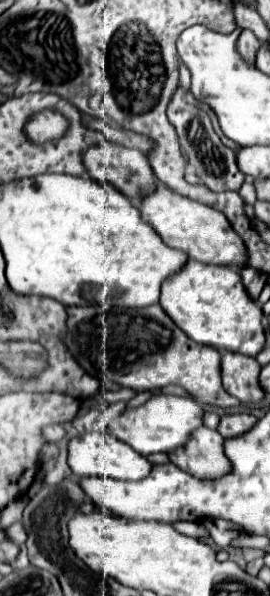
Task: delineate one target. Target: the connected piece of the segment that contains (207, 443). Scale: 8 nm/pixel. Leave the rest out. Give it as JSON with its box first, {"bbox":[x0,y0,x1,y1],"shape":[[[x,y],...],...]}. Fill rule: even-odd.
{"bbox":[168,428,230,478],"shape":[[[196,428],[188,442],[168,454],[170,462],[196,478],[218,478],[230,470],[230,462],[222,450],[224,438],[212,428]]]}

